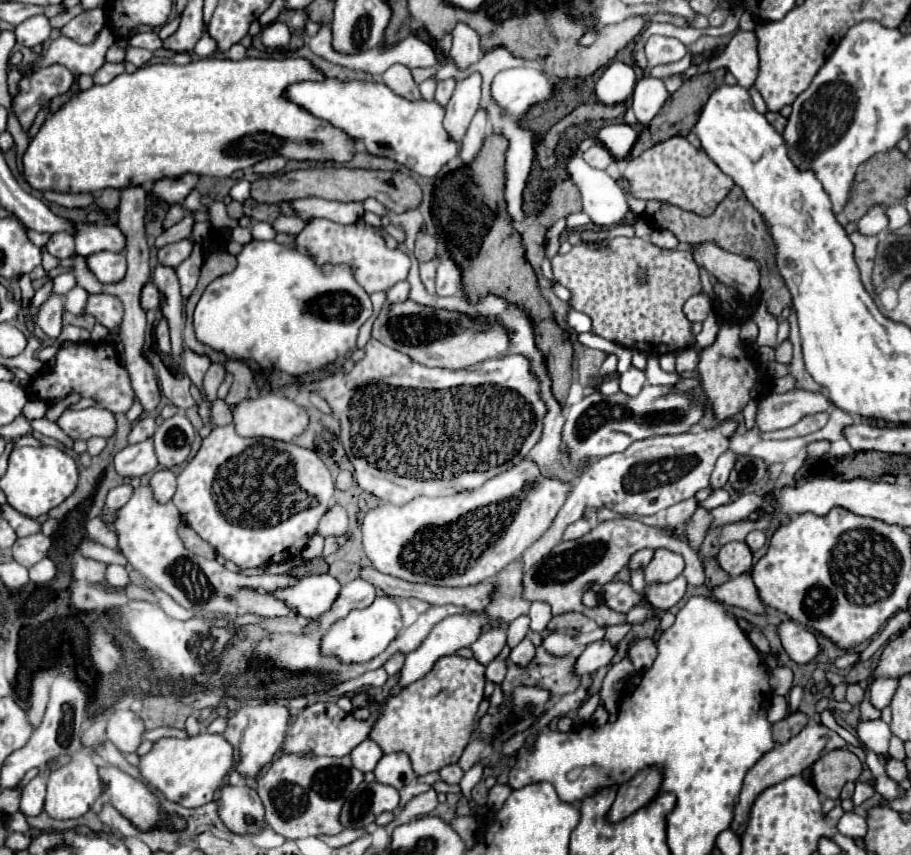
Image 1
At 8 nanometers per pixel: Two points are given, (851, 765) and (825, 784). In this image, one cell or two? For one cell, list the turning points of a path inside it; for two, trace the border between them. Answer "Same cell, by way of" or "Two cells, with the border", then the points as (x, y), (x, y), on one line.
Same cell, by way of (837, 772)

